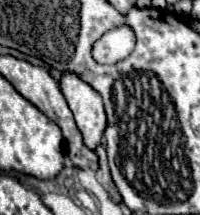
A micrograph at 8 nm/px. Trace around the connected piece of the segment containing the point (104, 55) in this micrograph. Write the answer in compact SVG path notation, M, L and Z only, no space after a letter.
M118 27L106 32L93 46L93 58L101 64L115 64L127 58L134 50L136 37L129 27Z

